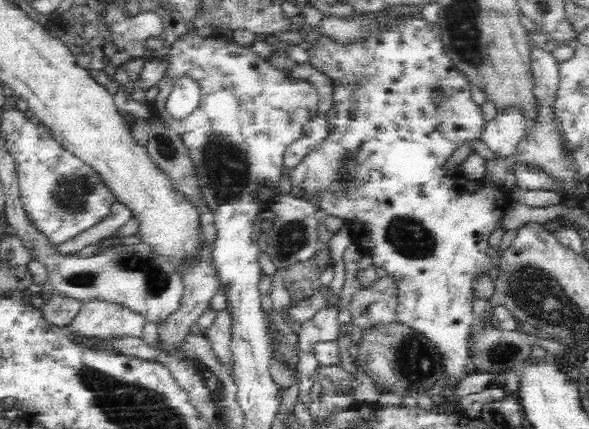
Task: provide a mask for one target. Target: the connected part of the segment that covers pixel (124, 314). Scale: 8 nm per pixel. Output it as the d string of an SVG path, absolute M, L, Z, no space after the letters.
M93 298L81 304L78 314L66 329L73 335L99 339L140 337L146 322L143 315L121 303Z

